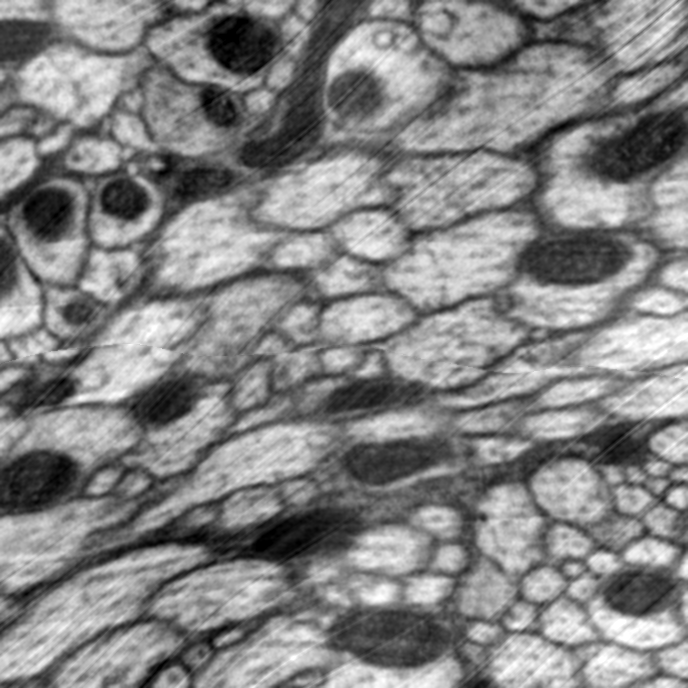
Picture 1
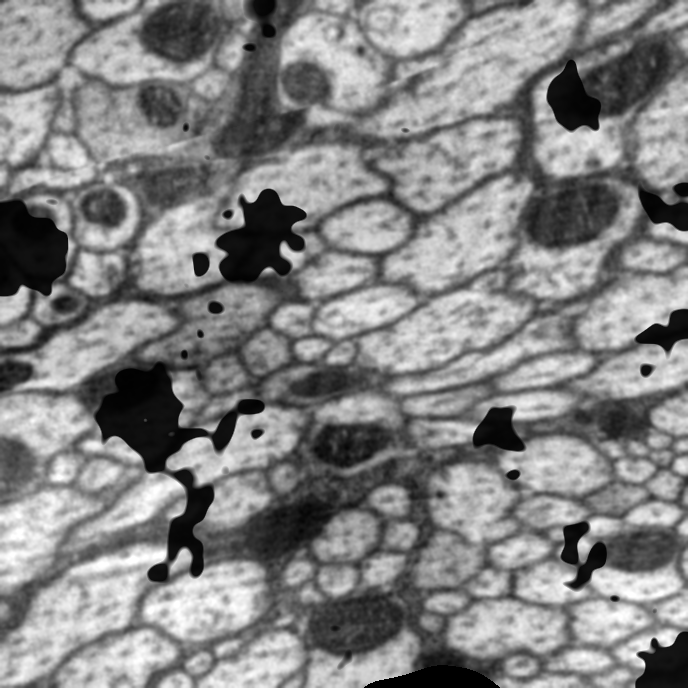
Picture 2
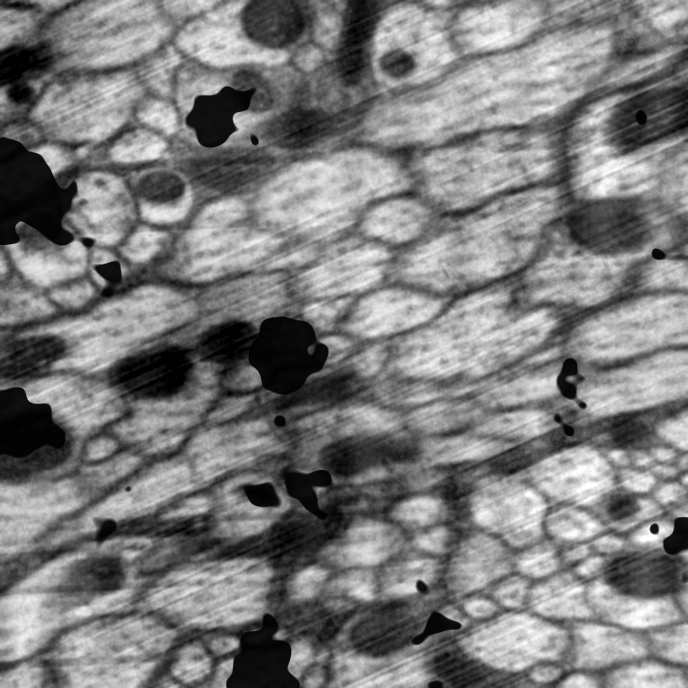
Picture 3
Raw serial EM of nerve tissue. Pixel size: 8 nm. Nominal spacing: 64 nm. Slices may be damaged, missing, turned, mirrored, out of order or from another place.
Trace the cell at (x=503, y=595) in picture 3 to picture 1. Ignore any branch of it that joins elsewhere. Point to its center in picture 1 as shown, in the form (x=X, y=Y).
(x=526, y=616)

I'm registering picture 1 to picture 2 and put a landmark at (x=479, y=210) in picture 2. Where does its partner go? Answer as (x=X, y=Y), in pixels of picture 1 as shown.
(x=465, y=241)

